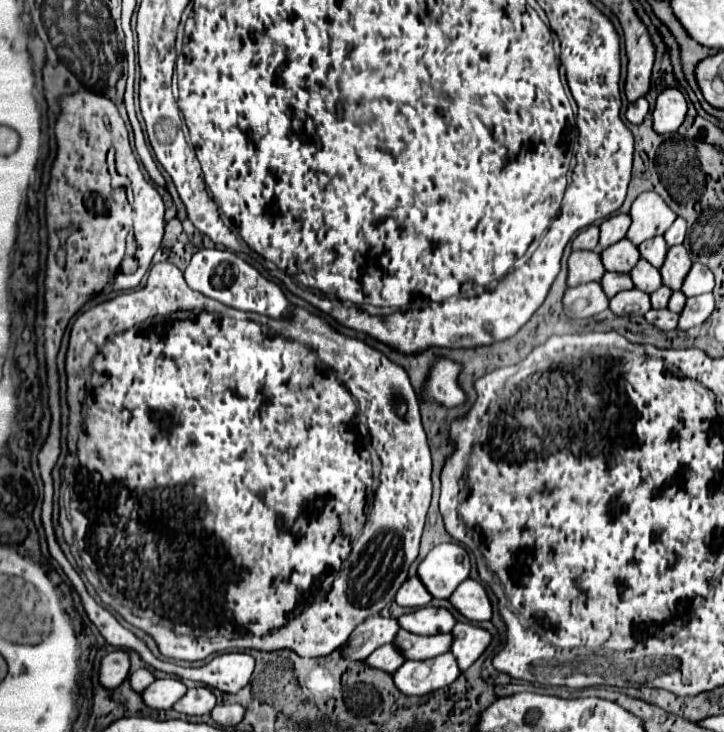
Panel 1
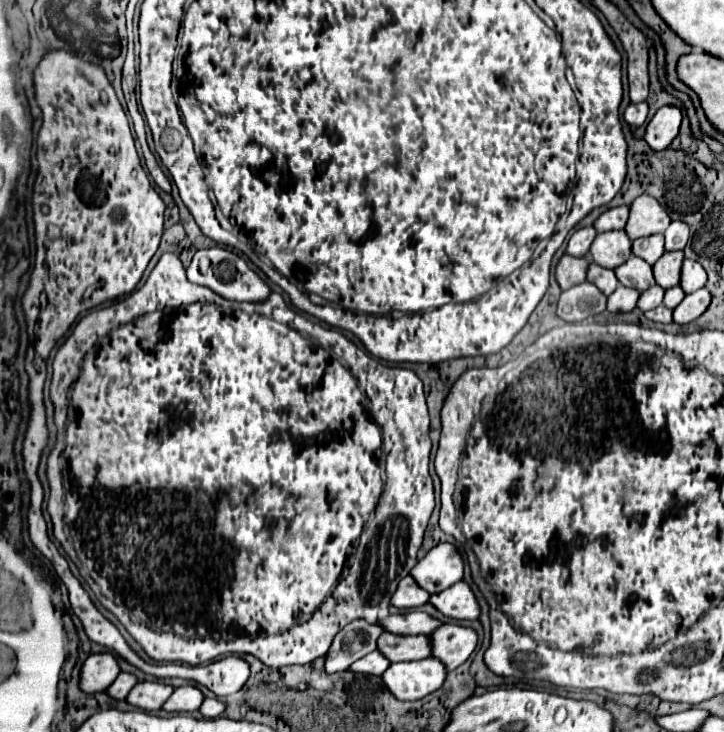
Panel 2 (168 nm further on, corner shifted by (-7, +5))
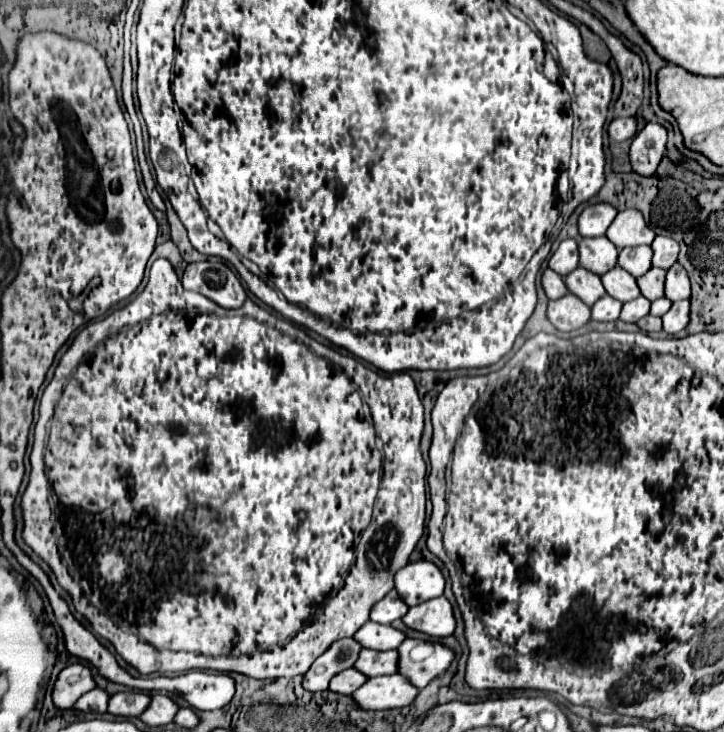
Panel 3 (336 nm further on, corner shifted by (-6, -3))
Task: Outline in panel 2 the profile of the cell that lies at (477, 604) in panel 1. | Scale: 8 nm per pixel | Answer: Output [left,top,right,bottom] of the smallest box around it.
[430,581,480,619]

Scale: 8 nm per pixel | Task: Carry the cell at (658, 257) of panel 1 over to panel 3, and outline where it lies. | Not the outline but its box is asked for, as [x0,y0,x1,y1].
[617,245,651,277]

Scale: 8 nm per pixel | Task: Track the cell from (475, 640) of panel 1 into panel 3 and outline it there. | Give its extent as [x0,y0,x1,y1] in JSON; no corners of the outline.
[397,639,455,689]

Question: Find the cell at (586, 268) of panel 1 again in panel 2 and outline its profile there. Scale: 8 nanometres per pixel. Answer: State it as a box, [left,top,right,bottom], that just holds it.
[556,255,588,289]

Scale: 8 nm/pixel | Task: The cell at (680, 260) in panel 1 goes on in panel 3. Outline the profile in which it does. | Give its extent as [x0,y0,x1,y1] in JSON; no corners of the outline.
[637,267,665,301]

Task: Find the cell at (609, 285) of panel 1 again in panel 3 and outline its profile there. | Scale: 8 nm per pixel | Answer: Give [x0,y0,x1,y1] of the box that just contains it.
[563,267,605,305]

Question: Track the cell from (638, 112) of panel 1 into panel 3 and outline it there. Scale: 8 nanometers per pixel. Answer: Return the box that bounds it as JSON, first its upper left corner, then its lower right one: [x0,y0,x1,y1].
[607,117,635,141]

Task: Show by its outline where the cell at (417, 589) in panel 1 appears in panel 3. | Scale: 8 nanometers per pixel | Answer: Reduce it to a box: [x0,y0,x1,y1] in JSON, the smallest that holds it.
[369,591,409,625]

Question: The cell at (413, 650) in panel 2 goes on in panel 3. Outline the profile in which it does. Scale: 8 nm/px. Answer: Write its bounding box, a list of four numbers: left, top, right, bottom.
[353,649,397,677]

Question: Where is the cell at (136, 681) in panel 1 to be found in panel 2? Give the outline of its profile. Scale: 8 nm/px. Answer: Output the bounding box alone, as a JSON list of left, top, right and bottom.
[108,673,138,699]

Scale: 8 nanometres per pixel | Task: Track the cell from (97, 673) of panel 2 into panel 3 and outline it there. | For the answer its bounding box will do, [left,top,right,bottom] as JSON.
[53,665,95,709]

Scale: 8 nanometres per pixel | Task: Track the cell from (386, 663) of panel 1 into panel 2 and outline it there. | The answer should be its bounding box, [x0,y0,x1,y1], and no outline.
[350,651,390,675]

